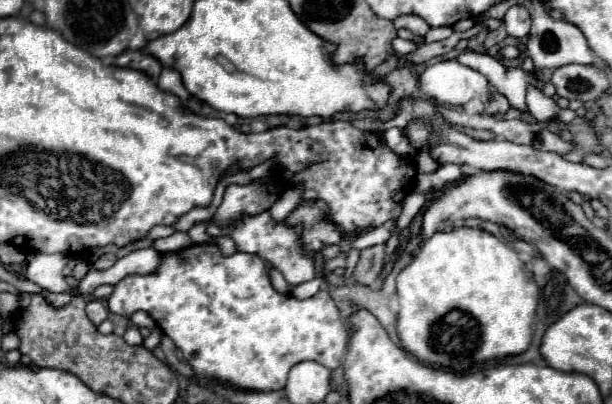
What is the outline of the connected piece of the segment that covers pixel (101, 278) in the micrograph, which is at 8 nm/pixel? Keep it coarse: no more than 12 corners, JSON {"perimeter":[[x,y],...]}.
{"perimeter":[[155,249],[117,259],[105,271],[89,269],[87,295],[103,283],[151,273],[161,255]]}

